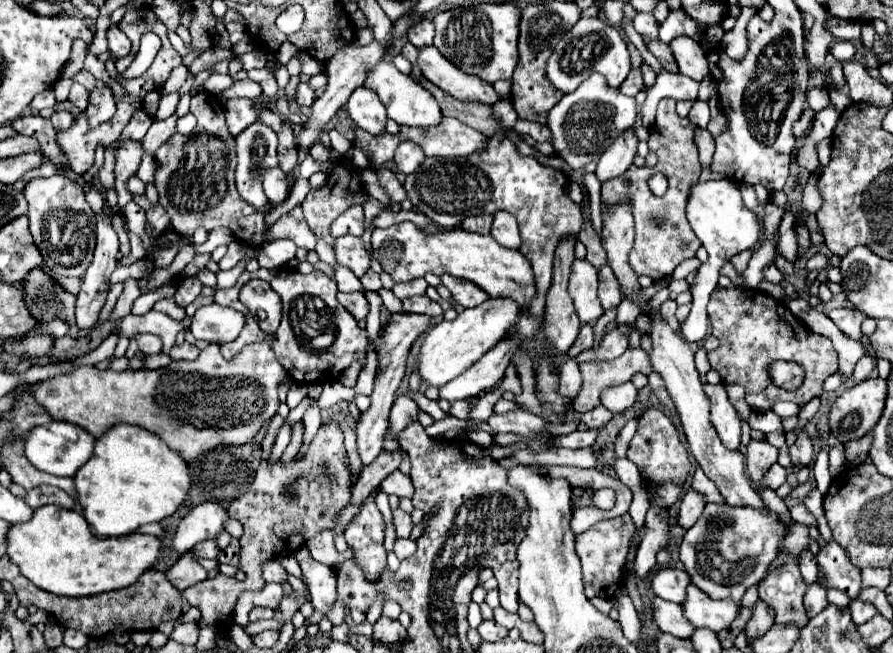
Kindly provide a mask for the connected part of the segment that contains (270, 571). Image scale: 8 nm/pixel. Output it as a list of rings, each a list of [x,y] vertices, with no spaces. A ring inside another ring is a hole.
[[[269,561],[269,563],[265,563],[265,565],[263,565],[263,577],[265,577],[265,581],[269,581],[269,583],[279,583],[279,585],[287,583],[287,579],[289,579],[287,571],[283,569],[283,565],[281,565],[279,561]]]

